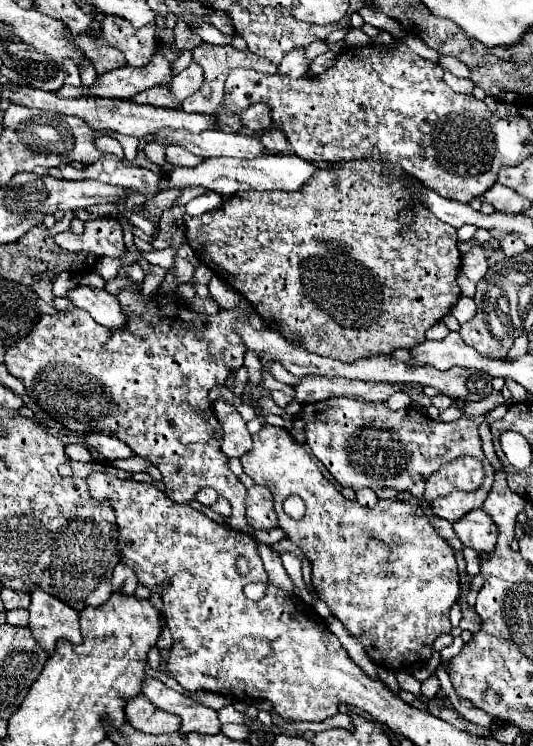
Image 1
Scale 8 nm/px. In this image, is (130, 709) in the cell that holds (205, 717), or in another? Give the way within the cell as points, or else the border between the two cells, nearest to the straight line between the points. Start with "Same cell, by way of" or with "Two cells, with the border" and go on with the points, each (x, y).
Two cells, with the border (142, 693), (156, 707), (179, 716), (180, 728), (178, 732)

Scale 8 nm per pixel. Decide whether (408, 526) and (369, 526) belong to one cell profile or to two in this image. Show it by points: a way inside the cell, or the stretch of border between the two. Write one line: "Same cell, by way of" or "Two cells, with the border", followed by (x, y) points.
Same cell, by way of (386, 531)

